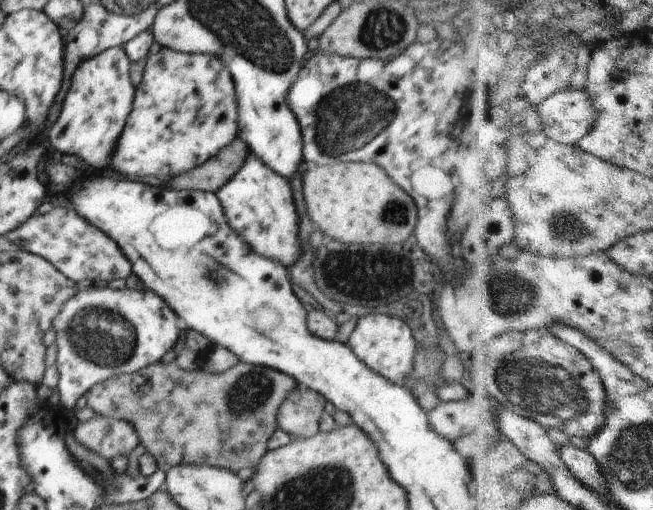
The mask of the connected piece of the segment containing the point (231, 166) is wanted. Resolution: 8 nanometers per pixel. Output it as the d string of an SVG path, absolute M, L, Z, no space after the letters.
M236 138L202 166L194 167L184 174L169 179L164 184L176 190L216 193L240 170L248 154L250 152L247 144L242 139Z

